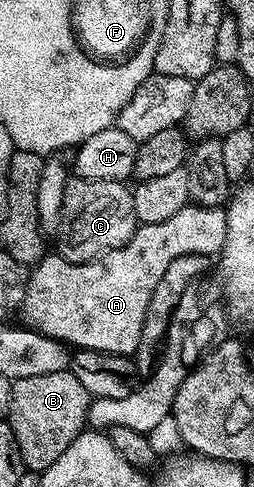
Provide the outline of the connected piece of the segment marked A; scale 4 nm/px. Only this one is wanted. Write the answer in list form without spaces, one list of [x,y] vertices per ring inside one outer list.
[[[190,205],[179,209],[175,217],[159,221],[159,225],[140,224],[125,247],[108,251],[100,259],[92,259],[90,263],[72,263],[56,253],[46,254],[45,258],[29,271],[29,284],[25,290],[25,299],[21,303],[20,318],[25,318],[24,322],[32,330],[58,339],[73,349],[136,356],[147,304],[151,302],[151,293],[155,290],[155,285],[159,285],[167,265],[171,265],[175,257],[183,257],[187,253],[220,256],[227,241],[228,224],[229,216],[222,208]]]

